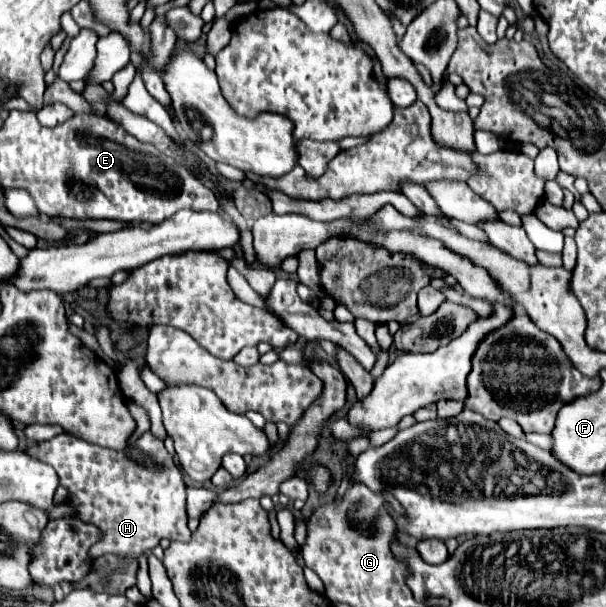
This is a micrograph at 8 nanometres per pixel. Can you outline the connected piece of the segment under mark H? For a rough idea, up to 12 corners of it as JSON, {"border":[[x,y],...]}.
{"border":[[151,431],[125,451],[67,433],[25,451],[55,467],[91,547],[139,557],[191,539],[183,471]]}

